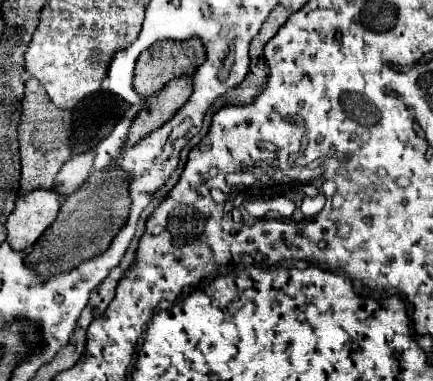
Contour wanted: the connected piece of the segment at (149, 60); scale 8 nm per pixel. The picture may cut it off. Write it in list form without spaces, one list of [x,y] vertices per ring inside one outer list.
[[[188,38],[188,40],[164,40],[152,44],[152,48],[144,50],[136,62],[136,76],[134,76],[134,90],[142,96],[152,96],[162,90],[164,84],[168,84],[172,78],[178,78],[182,74],[194,72],[202,62],[206,60],[206,48],[200,38]]]

